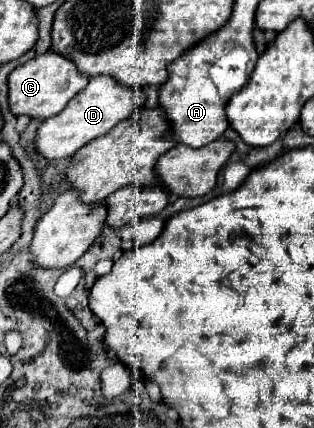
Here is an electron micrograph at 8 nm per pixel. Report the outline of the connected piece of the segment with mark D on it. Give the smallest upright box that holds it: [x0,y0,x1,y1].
[35,76,145,160]

